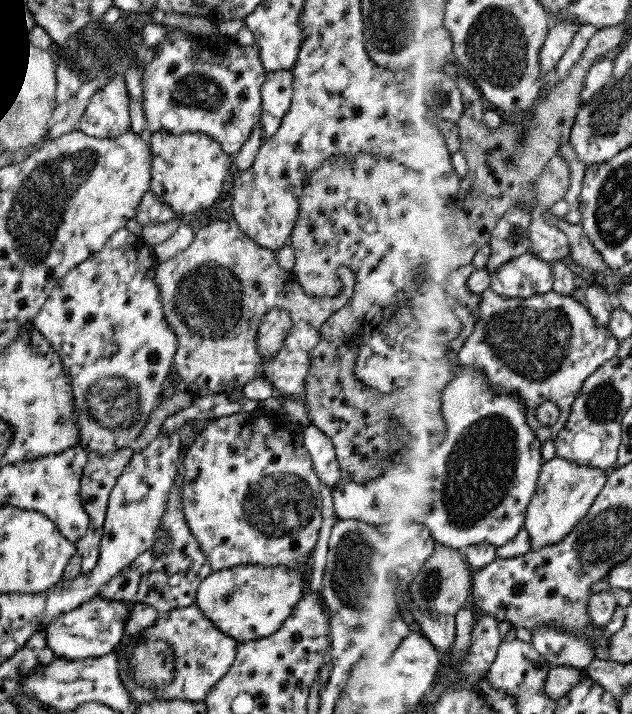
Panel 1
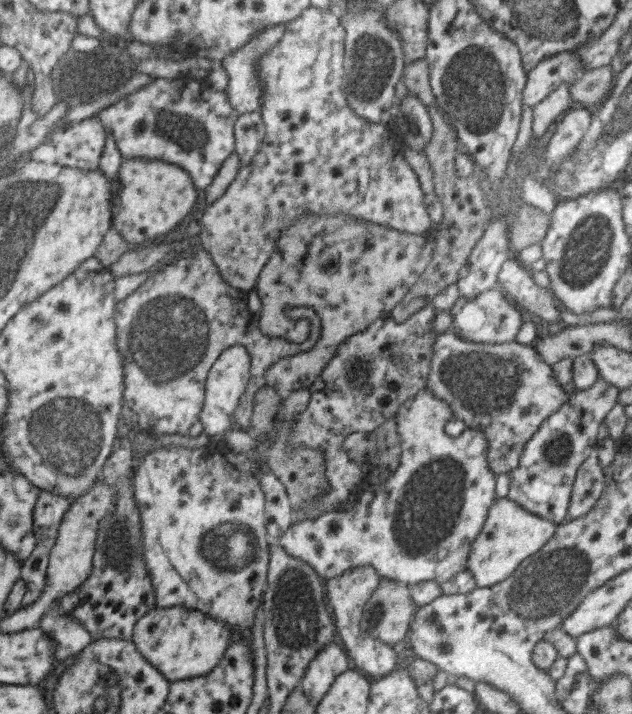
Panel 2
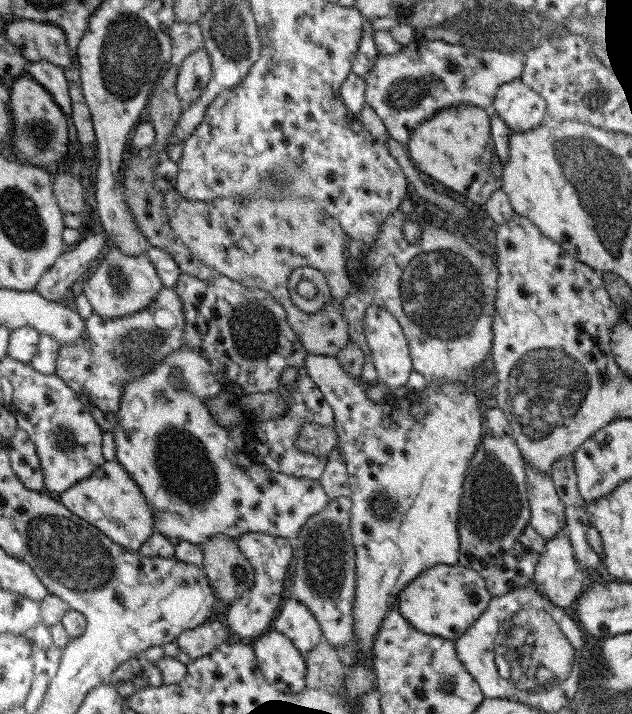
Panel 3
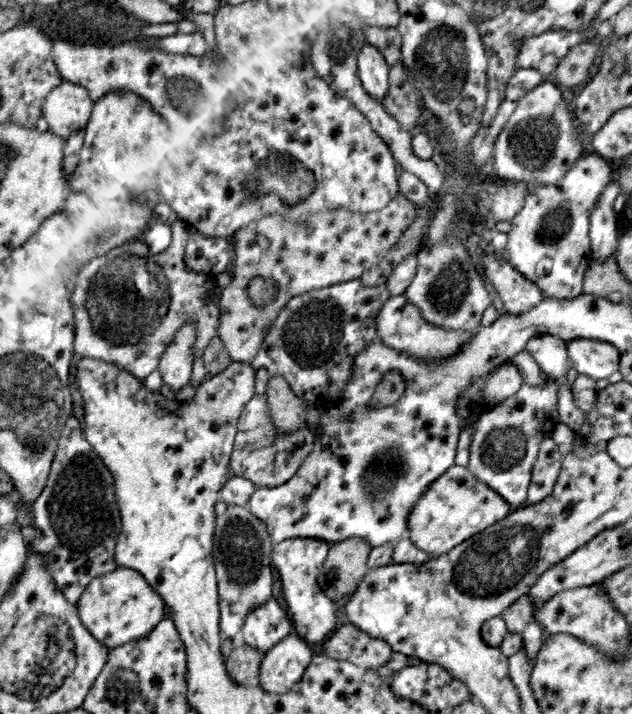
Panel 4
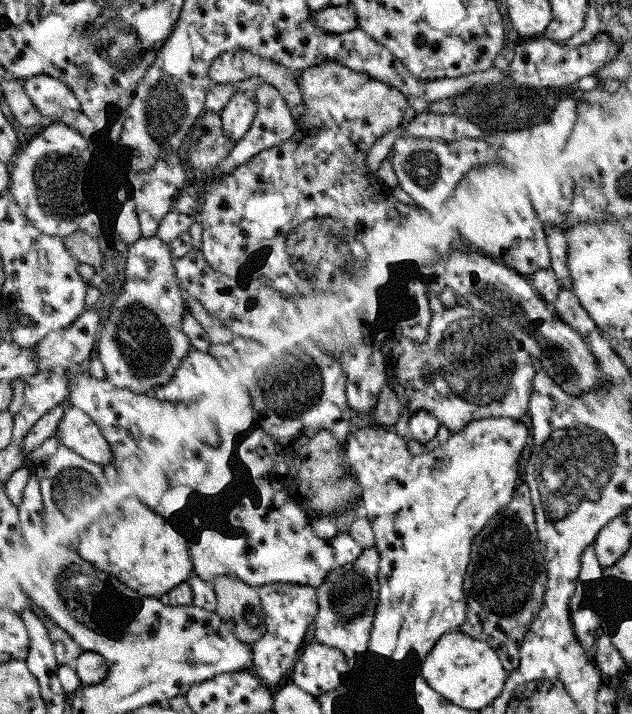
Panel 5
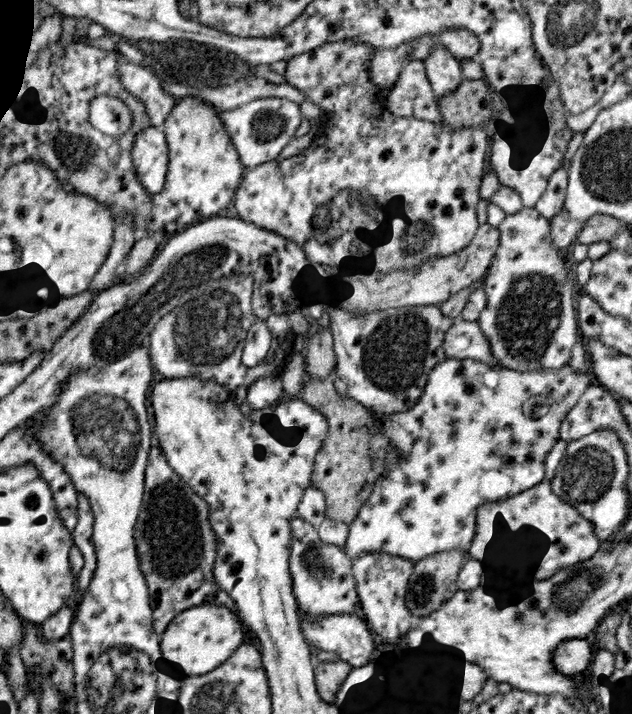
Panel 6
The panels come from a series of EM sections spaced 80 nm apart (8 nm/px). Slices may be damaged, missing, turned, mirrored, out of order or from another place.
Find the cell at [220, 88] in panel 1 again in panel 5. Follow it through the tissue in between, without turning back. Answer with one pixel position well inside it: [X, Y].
[426, 170]

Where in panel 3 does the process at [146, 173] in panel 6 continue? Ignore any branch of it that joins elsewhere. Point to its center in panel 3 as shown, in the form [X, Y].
[521, 108]

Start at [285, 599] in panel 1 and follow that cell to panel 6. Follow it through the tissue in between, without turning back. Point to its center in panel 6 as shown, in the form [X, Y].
[199, 640]

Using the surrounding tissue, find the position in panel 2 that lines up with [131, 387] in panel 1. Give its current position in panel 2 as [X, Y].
[85, 417]

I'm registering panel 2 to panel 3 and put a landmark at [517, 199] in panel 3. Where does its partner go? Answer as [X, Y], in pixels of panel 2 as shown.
[90, 244]

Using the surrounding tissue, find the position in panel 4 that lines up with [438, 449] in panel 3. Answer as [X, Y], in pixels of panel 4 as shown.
[130, 454]

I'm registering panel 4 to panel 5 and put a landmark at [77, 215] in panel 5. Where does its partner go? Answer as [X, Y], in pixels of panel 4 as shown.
[522, 170]

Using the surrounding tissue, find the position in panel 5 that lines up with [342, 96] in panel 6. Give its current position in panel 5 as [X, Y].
[342, 132]

